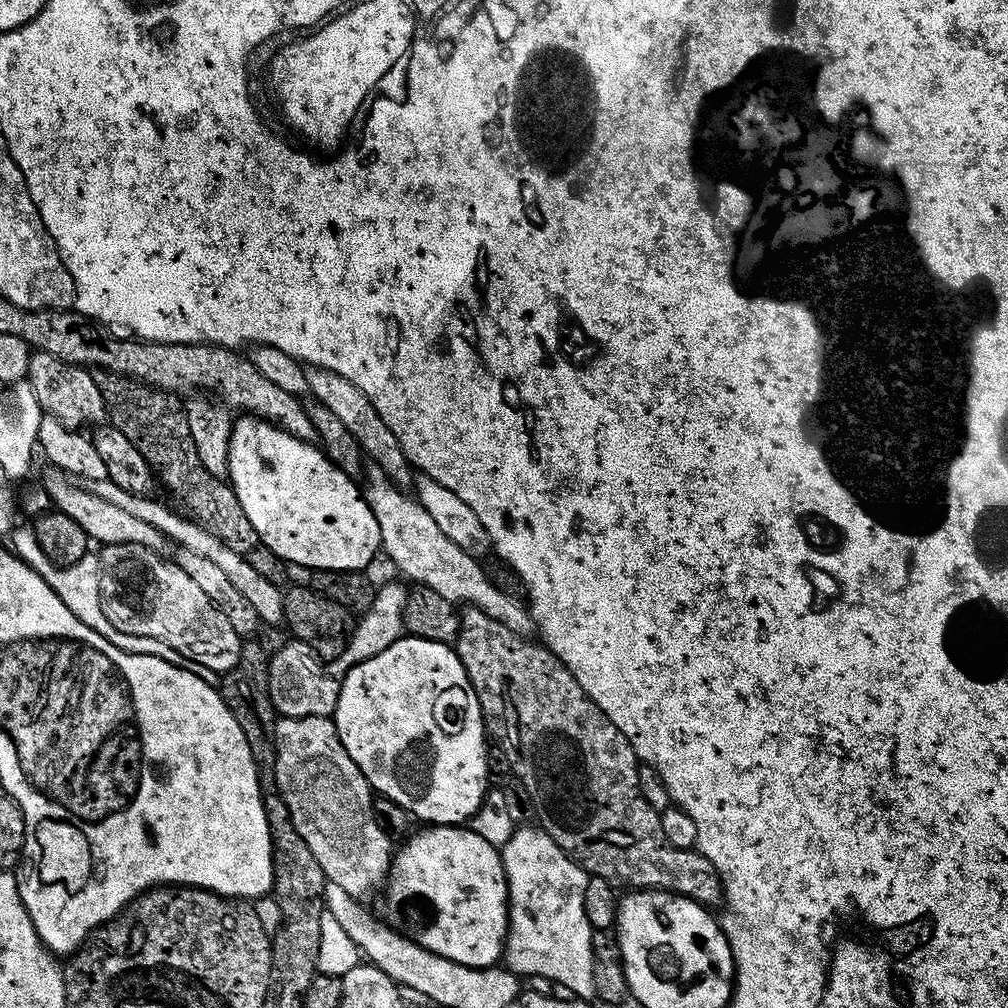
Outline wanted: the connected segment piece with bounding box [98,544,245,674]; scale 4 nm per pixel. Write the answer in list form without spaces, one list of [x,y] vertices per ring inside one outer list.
[[[110,544],[101,547],[100,605],[106,622],[122,634],[150,638],[180,652],[197,669],[205,668],[227,674],[239,664],[245,641],[226,622],[226,614],[214,606],[210,598],[182,570],[179,564],[160,560],[155,552],[147,552],[133,544]]]

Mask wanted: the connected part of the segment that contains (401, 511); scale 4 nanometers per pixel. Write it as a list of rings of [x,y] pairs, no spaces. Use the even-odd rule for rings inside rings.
[[[379,470],[373,473],[372,488],[365,487],[362,495],[371,506],[372,518],[379,524],[383,555],[388,555],[396,563],[396,568],[402,575],[409,576],[413,585],[434,590],[434,594],[442,594],[442,598],[446,598],[451,604],[482,610],[512,632],[528,634],[528,631],[533,631],[531,611],[525,605],[523,608],[514,597],[500,592],[499,586],[484,573],[477,557],[464,553],[446,538],[419,501],[408,492],[409,497],[406,493],[399,492],[396,489],[399,487],[391,477]]]

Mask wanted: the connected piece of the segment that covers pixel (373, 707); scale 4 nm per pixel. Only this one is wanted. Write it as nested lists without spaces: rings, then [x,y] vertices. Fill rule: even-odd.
[[[411,634],[405,635],[398,642],[394,642],[386,650],[377,652],[359,662],[351,665],[348,677],[343,677],[340,690],[336,698],[334,719],[336,729],[340,735],[342,746],[354,758],[354,762],[362,770],[362,774],[372,785],[373,789],[383,799],[393,800],[402,806],[417,821],[425,820],[428,826],[464,826],[478,814],[479,810],[488,799],[490,784],[488,784],[488,736],[484,727],[486,715],[485,705],[482,703],[477,685],[472,685],[470,673],[464,669],[460,661],[460,652],[455,647],[439,644],[433,640],[423,640]]]

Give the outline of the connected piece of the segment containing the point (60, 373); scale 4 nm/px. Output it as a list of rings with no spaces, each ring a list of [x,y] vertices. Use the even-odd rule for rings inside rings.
[[[36,352],[30,362],[27,383],[32,384],[32,392],[37,400],[35,403],[51,419],[62,422],[68,428],[88,430],[84,428],[91,429],[105,423],[106,409],[102,390],[97,386],[96,377],[89,369],[67,364],[45,352]]]

